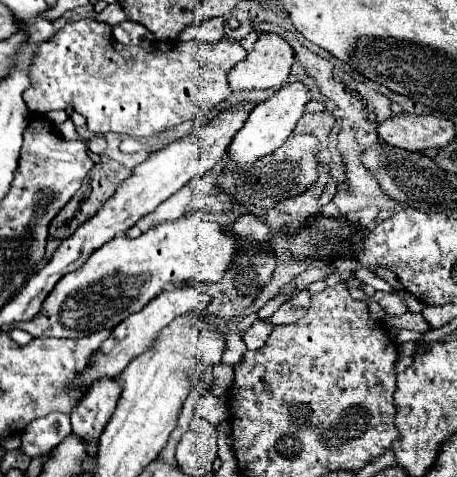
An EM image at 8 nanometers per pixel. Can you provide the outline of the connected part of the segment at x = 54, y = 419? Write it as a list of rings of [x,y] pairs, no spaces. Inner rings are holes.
[[[53,412],[49,416],[43,416],[29,423],[20,436],[21,452],[31,458],[48,455],[67,434],[71,434],[69,417],[61,412]],[[37,422],[45,422],[45,424],[39,424],[39,428],[35,428]]]

